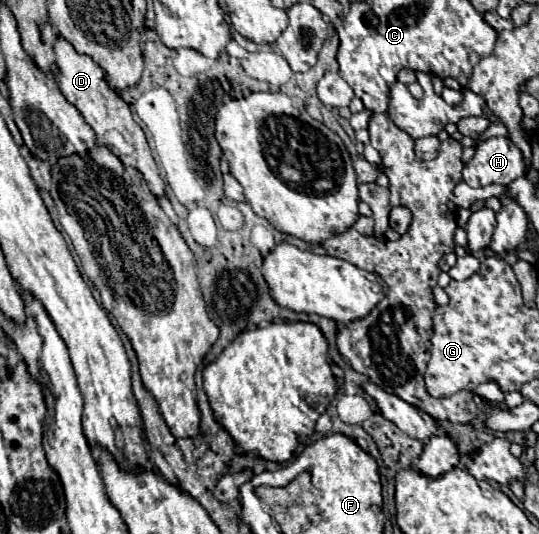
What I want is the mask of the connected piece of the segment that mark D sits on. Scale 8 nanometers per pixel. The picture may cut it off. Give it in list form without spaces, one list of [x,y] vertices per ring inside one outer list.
[[[63,37],[57,39],[53,49],[55,49],[55,63],[57,63],[55,79],[59,83],[59,89],[65,95],[65,99],[71,105],[75,105],[81,111],[83,119],[91,125],[91,129],[97,135],[97,143],[105,145],[113,155],[117,155],[125,167],[133,167],[135,171],[139,171],[143,175],[143,179],[147,181],[151,193],[157,199],[165,197],[165,183],[163,183],[157,163],[151,155],[145,133],[139,127],[139,123],[133,119],[129,105],[119,97],[119,93],[111,91],[101,67],[89,55],[77,53],[73,49],[73,45],[69,45]]]

